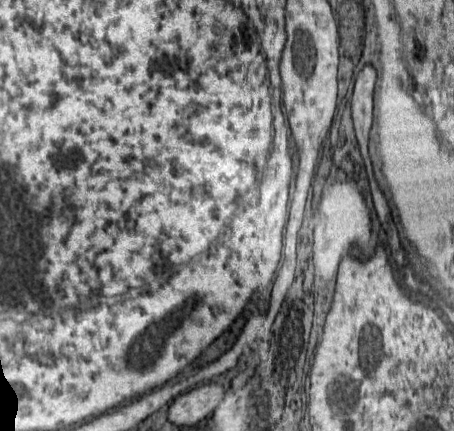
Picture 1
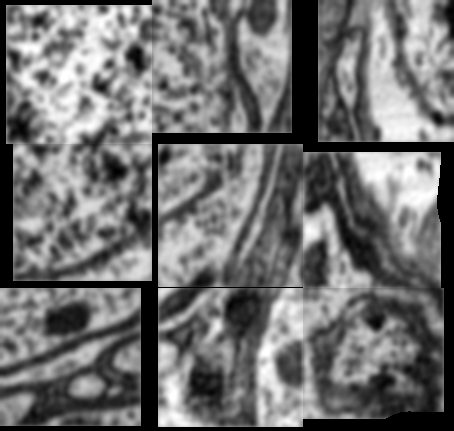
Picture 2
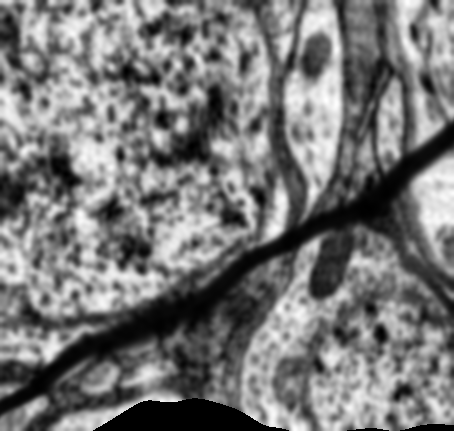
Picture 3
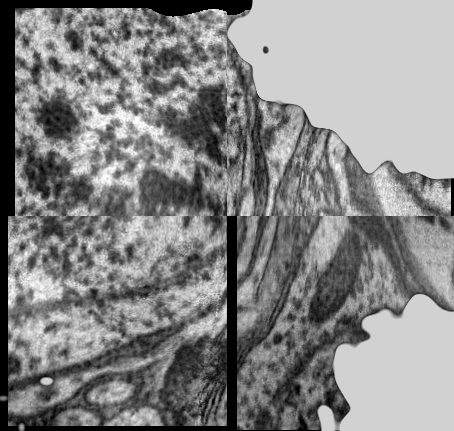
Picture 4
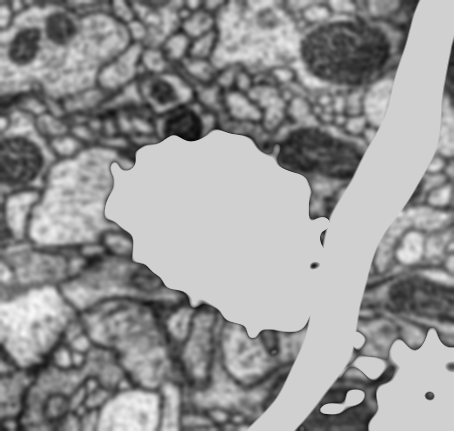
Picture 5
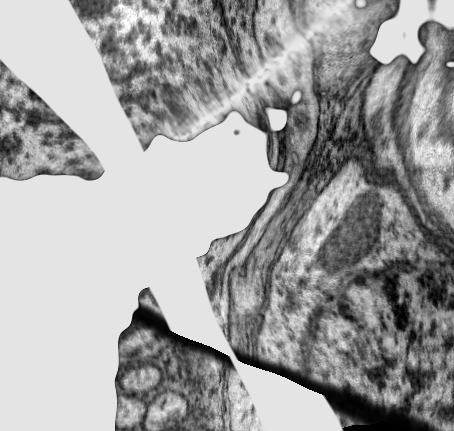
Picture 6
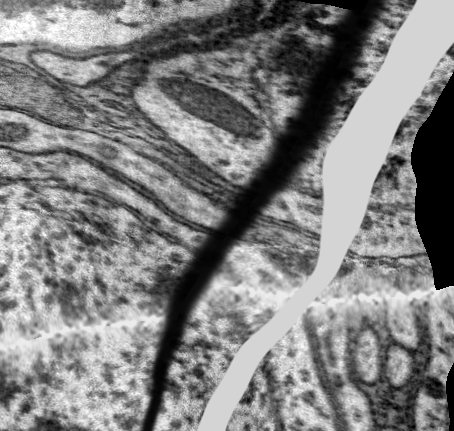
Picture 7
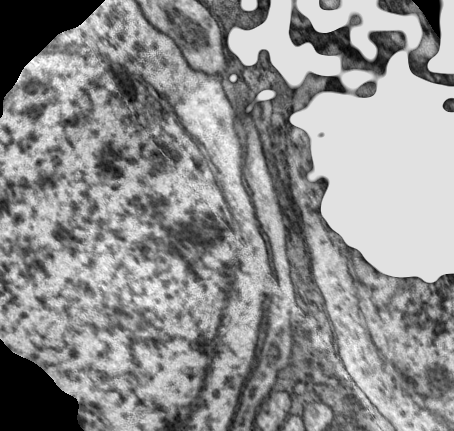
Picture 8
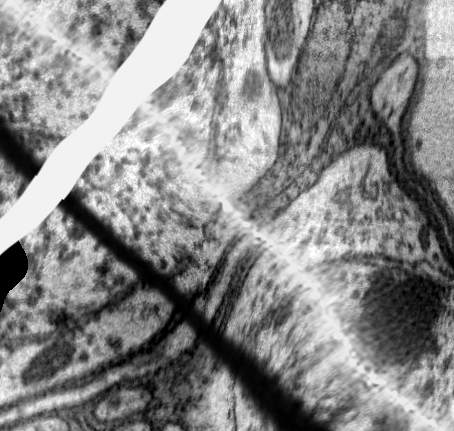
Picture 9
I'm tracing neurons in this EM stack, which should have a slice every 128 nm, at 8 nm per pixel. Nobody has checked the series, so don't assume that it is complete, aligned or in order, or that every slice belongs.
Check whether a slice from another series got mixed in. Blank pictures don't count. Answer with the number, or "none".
5

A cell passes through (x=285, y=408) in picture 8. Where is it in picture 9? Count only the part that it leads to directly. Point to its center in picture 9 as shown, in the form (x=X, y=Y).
(x=122, y=403)

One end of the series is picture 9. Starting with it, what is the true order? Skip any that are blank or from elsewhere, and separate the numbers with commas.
9, 8, 7, 6, 4, 3, 2, 1

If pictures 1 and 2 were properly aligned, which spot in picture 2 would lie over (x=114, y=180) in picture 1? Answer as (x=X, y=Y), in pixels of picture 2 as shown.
(x=83, y=141)

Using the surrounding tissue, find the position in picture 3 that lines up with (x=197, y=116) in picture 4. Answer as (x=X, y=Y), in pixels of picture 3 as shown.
(x=206, y=114)

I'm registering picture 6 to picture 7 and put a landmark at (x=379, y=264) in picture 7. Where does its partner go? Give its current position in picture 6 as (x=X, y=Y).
(x=220, y=398)

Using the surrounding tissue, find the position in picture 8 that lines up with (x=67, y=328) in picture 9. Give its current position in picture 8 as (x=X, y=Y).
(x=190, y=412)

